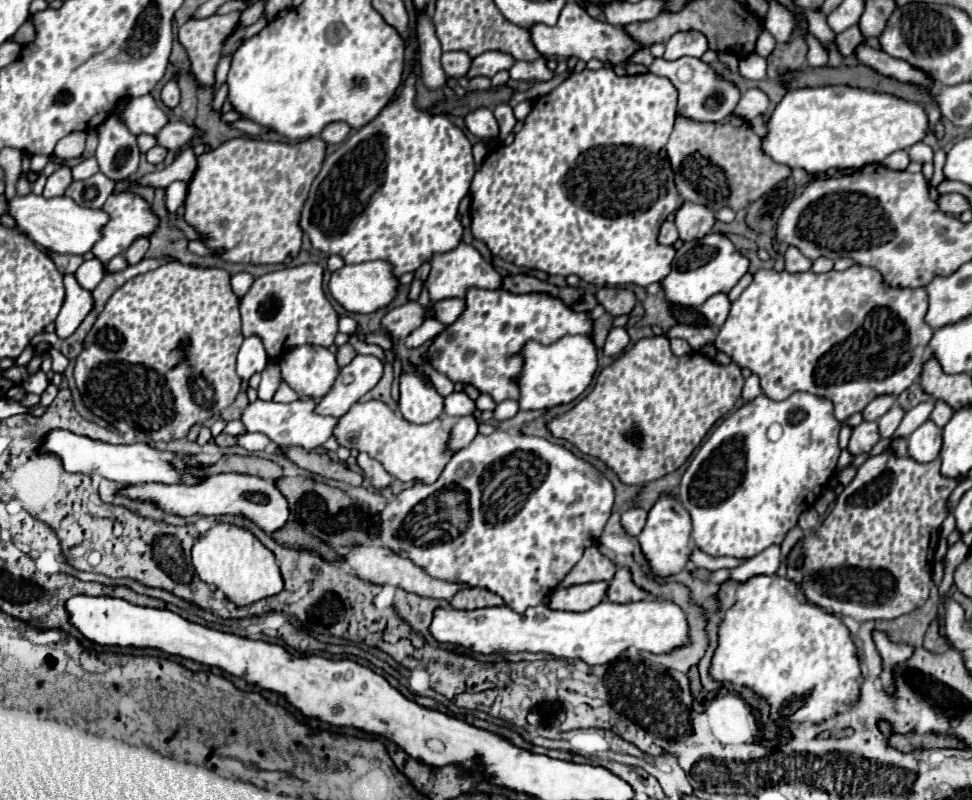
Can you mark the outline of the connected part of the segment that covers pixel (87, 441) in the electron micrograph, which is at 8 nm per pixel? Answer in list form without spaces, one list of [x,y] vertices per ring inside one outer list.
[[[49,430],[39,448],[39,454],[55,454],[61,458],[63,468],[67,472],[81,472],[91,478],[107,478],[119,484],[143,484],[143,482],[161,482],[161,484],[175,484],[175,482],[185,482],[185,484],[197,484],[203,480],[203,474],[197,476],[197,468],[185,468],[185,470],[175,470],[171,466],[171,452],[159,452],[151,448],[149,444],[109,444],[101,440],[93,440],[87,436],[73,434],[69,430]]]

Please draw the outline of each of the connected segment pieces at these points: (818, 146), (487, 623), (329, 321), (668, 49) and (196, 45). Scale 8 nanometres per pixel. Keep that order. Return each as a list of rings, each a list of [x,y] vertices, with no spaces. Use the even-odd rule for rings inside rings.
[[[817,86],[817,88],[793,88],[779,104],[773,106],[767,120],[767,134],[761,138],[761,152],[773,162],[787,164],[789,168],[805,168],[807,172],[823,172],[827,168],[863,168],[865,164],[881,164],[891,152],[905,150],[915,142],[921,142],[929,132],[929,118],[925,110],[891,94],[869,92],[851,86]]]
[[[603,600],[591,610],[585,612],[557,612],[551,610],[545,604],[527,608],[527,612],[517,614],[507,606],[493,606],[493,608],[477,608],[477,610],[455,610],[451,606],[447,608],[435,608],[433,620],[429,624],[429,632],[437,642],[449,642],[465,646],[479,654],[491,654],[491,652],[545,652],[553,654],[555,658],[579,658],[591,666],[595,664],[607,664],[615,660],[623,650],[629,646],[635,646],[637,650],[647,650],[653,654],[669,652],[681,644],[687,644],[687,620],[683,610],[669,602],[669,600],[639,600],[629,604],[613,604],[609,600]]]
[[[303,264],[259,276],[241,298],[243,336],[259,336],[267,356],[273,360],[303,344],[329,348],[339,332],[337,320],[339,316],[323,292],[323,268],[319,264]]]
[[[679,32],[665,44],[665,60],[679,60],[683,56],[701,58],[709,50],[707,38],[701,32]]]
[[[231,12],[231,14],[213,14],[209,18],[189,18],[181,28],[179,28],[179,40],[187,50],[191,68],[195,78],[199,80],[201,86],[213,86],[213,76],[215,76],[215,66],[219,64],[221,52],[223,52],[223,40],[235,30],[239,22],[239,12]]]

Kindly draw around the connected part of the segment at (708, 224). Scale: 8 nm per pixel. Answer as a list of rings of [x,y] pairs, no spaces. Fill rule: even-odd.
[[[681,202],[675,210],[675,226],[683,242],[703,238],[705,234],[711,232],[713,222],[715,222],[715,214],[701,204]]]

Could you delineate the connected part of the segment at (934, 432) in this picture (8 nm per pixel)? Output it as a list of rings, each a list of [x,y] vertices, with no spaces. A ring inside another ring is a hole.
[[[927,420],[907,438],[907,444],[915,462],[933,462],[941,452],[941,428]]]

